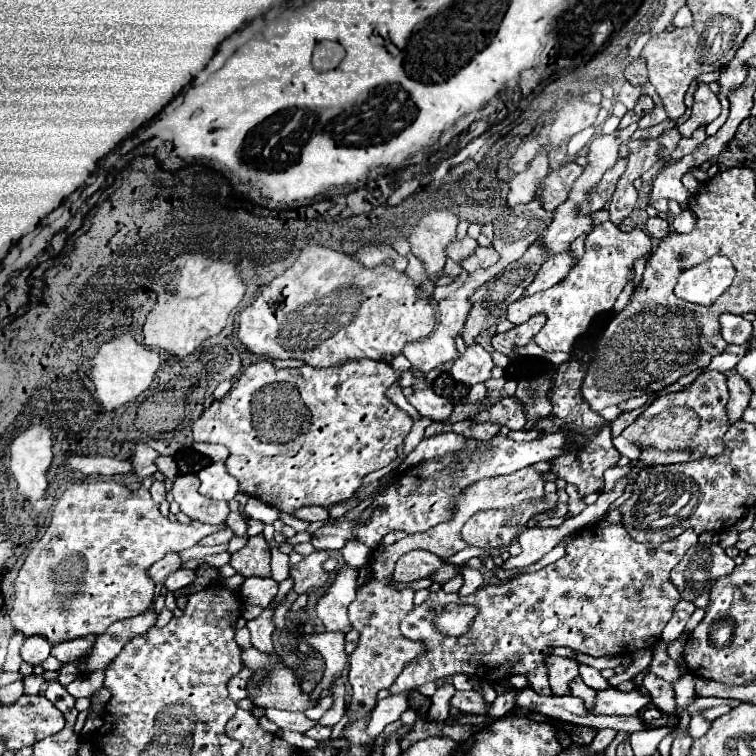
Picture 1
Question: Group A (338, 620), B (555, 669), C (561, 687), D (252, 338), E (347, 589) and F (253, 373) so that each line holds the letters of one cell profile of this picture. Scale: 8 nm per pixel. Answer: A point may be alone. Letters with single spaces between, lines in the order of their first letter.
A E
B C
D
F

